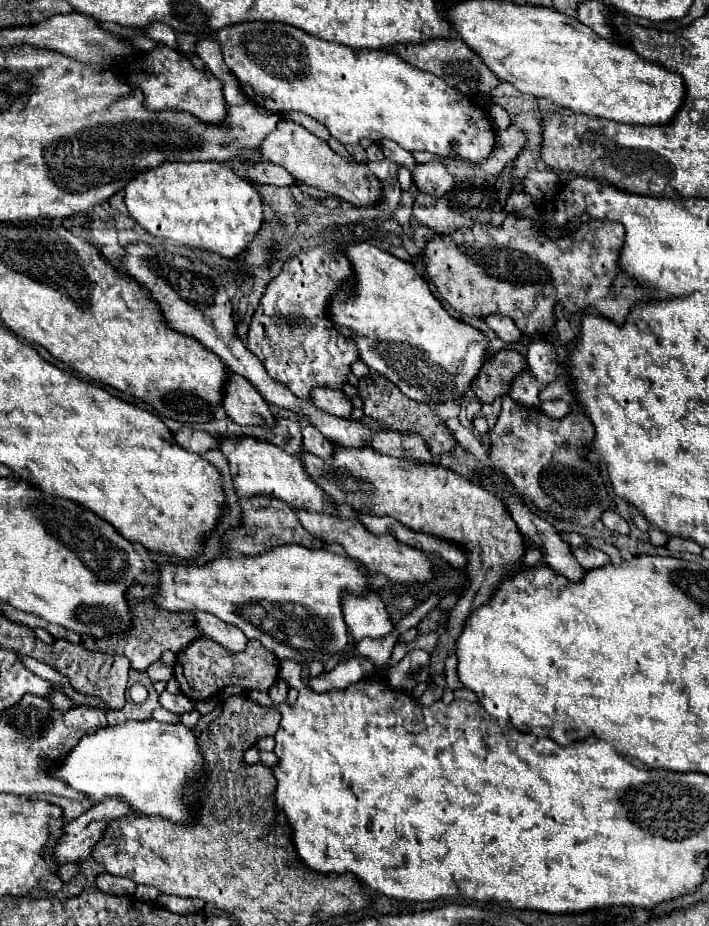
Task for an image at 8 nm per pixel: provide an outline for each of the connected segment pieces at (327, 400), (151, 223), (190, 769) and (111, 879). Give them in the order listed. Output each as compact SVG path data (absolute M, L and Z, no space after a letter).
M314 388L310 402L316 404L316 408L340 418L348 418L352 410L350 400L340 390L332 390L332 388Z
M166 162L156 168L148 168L126 184L124 202L130 216L152 236L170 238L174 242L188 244L190 248L216 252L224 258L244 252L262 224L262 198L256 186L220 162Z
M158 720L124 722L116 726L98 728L94 734L82 736L76 748L52 768L46 768L48 776L62 780L76 792L84 794L92 804L100 804L106 798L124 800L136 816L162 816L176 822L186 820L188 808L182 802L182 788L186 782L196 780L202 774L204 758L198 754L196 738L184 724L162 724Z
M100 874L96 878L96 888L100 892L106 894L114 894L114 896L132 896L136 890L136 884L132 880L126 878L116 878L112 874Z

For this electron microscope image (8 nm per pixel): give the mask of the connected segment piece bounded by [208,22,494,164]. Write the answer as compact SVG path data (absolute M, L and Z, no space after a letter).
M240 22L226 26L208 38L220 44L226 66L234 72L242 92L250 102L270 112L296 110L308 114L322 122L330 130L330 136L342 144L356 144L362 138L370 138L372 142L388 138L408 152L426 150L440 156L450 156L450 144L454 142L454 158L470 160L474 164L492 152L494 132L488 114L484 116L484 112L474 108L474 104L464 94L460 94L456 88L450 88L438 76L406 64L394 52L368 48L358 50L338 42L324 42L300 28L280 22Z

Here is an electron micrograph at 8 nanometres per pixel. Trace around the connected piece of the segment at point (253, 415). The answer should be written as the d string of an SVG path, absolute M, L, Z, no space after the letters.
M234 372L228 374L222 392L222 408L240 426L244 424L274 424L274 416L260 396L260 392L244 378Z

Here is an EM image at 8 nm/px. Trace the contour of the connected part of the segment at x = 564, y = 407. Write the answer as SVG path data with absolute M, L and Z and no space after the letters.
M563 400L543 402L540 409L553 419L561 419L571 412L570 406Z

